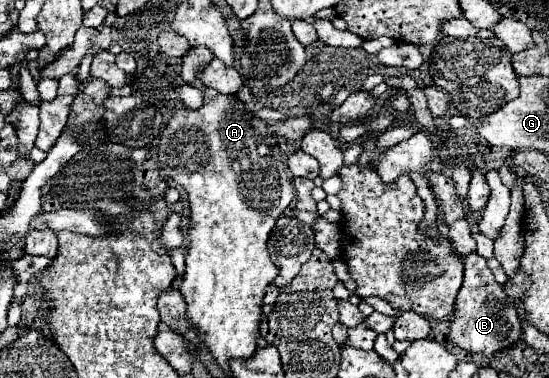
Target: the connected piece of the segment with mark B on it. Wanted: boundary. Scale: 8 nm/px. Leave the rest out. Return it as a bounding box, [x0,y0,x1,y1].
[449,251,521,357]

